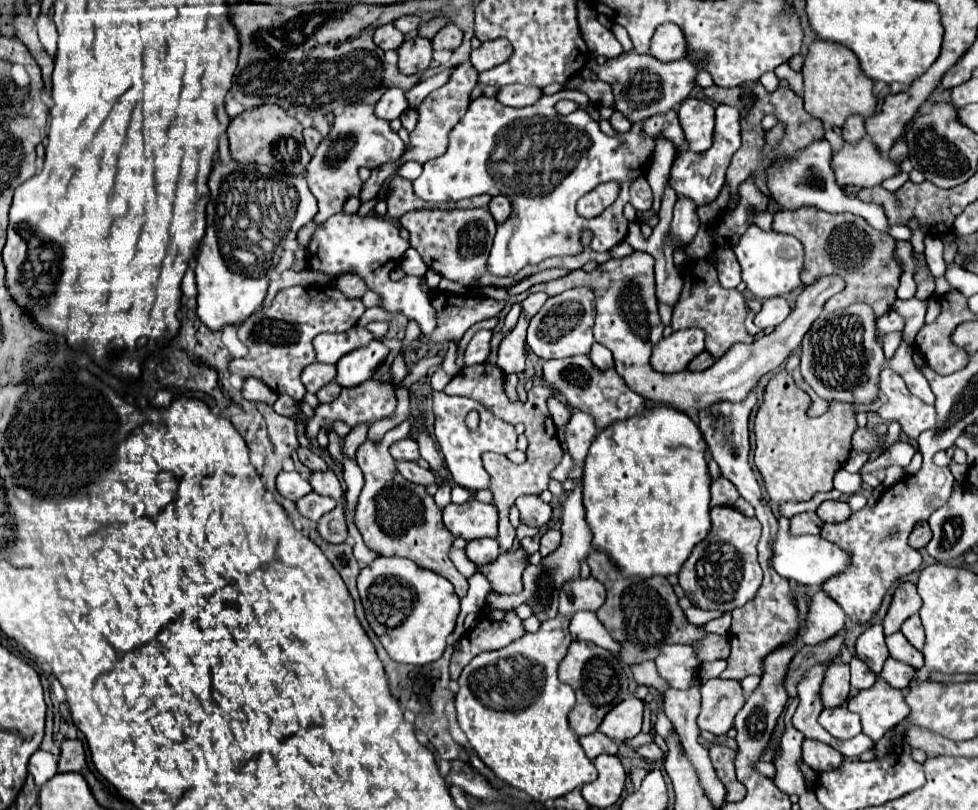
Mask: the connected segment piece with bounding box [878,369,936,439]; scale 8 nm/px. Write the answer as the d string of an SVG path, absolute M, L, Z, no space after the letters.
M892 369L880 373L880 391L884 393L885 403L878 410L879 416L888 423L898 422L910 439L918 439L922 431L936 423L934 407L912 395L902 377Z

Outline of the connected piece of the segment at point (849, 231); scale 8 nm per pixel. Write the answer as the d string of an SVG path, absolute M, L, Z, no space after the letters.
M814 207L776 211L772 229L778 233L794 235L804 245L804 267L802 267L804 285L814 283L820 275L826 273L836 273L846 281L846 289L826 301L824 305L826 313L846 309L856 301L868 303L874 309L876 319L880 319L892 309L900 281L900 267L892 259L896 241L888 233L876 231L862 217L850 213L834 215Z

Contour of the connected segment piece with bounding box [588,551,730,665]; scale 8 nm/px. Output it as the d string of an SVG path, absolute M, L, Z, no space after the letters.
M592 551L588 557L592 575L604 583L608 597L606 603L596 611L600 623L608 629L614 641L622 645L620 661L624 665L634 665L642 661L652 661L658 657L662 645L672 643L700 643L698 657L702 661L726 659L730 655L730 641L722 635L704 635L702 627L690 625L678 605L678 597L666 577L622 577L618 567L602 551Z

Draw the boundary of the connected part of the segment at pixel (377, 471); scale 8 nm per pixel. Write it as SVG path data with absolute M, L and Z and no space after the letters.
M404 421L396 429L388 431L382 437L382 441L366 439L358 447L356 459L358 459L360 469L364 471L364 487L358 495L358 503L354 511L354 525L358 527L358 531L364 537L364 543L370 549L386 557L392 557L392 555L406 557L414 561L418 567L446 577L454 585L456 595L466 597L468 581L466 577L462 577L462 573L458 573L458 569L448 557L452 535L448 533L448 529L444 529L442 511L434 503L434 497L430 497L422 485L410 483L398 473L394 459L388 451L388 447L394 441L406 439L408 433L410 433L410 423Z

